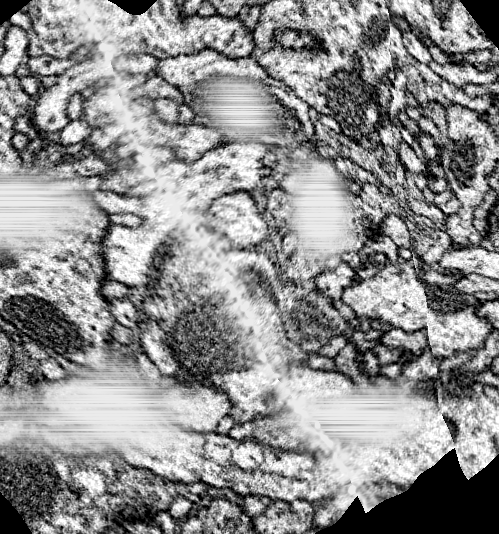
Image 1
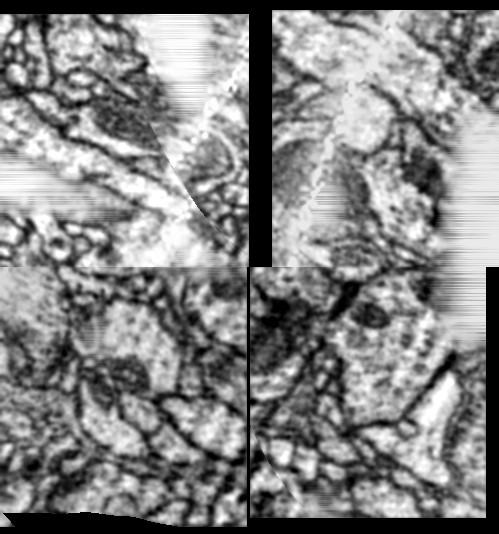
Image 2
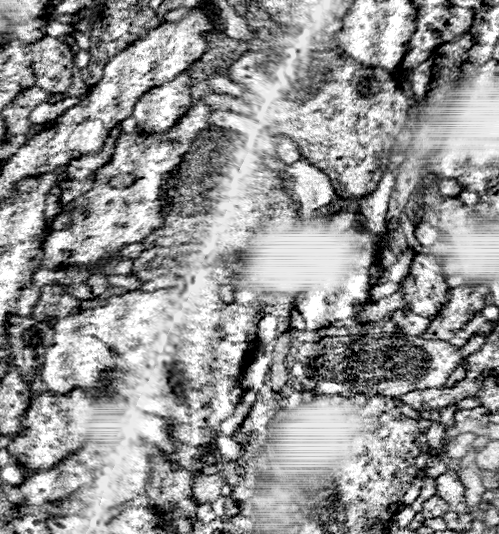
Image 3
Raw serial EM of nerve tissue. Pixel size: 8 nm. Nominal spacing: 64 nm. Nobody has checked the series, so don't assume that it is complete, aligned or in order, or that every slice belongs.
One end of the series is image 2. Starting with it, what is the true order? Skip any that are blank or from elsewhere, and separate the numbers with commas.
2, 1, 3

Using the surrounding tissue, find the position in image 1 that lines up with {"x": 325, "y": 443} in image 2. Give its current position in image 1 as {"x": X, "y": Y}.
{"x": 89, "y": 164}

